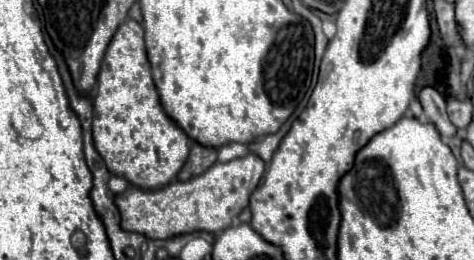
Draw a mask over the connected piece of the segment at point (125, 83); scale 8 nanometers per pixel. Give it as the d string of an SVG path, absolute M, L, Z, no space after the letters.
M127 19L125 23L119 25L115 31L99 75L97 75L97 93L93 97L93 141L97 151L107 163L107 169L129 183L141 187L141 189L161 189L161 185L167 185L179 169L183 167L187 155L189 155L189 137L187 133L171 119L161 107L161 99L157 93L157 87L151 77L151 67L149 59L145 53L145 43L143 43L143 25L137 23L135 19Z

